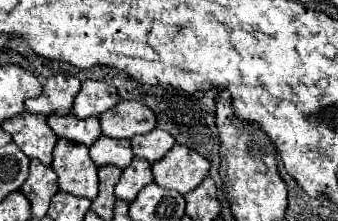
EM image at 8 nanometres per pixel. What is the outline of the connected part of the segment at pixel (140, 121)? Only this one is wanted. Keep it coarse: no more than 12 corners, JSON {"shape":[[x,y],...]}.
{"shape":[[136,100],[100,114],[102,134],[132,138],[154,130],[156,116]]}

